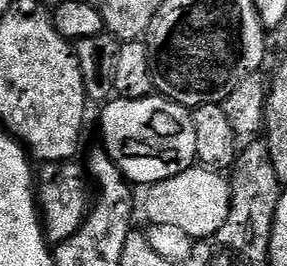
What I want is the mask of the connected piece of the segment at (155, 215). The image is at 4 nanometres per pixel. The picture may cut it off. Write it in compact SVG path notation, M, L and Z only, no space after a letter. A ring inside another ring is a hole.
M198 164L169 180L156 182L146 191L147 222L150 225L169 224L189 232L193 239L208 238L216 234L229 220L231 207L231 183L218 170L208 170Z

